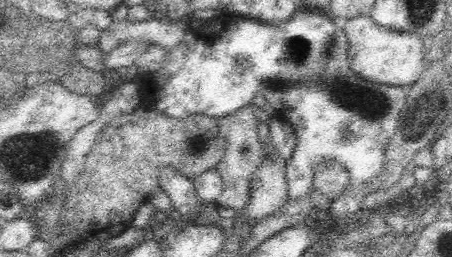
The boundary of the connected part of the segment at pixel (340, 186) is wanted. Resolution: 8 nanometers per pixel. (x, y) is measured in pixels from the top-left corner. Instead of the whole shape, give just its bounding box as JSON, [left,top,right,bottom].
[313,162,350,201]

